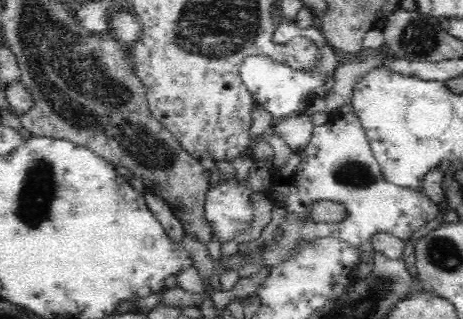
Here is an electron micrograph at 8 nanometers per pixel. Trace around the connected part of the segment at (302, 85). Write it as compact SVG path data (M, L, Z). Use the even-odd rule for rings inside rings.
M278 17L276 31L274 31L275 44L287 44L292 38L300 36L313 41L321 50L320 65L317 68L313 68L308 72L292 69L292 67L274 61L274 58L269 55L249 55L248 58L244 58L244 62L240 67L241 79L252 94L255 103L262 105L266 111L269 111L276 122L284 120L286 117L294 117L297 114L302 114L304 112L303 106L311 103L311 100L316 98L314 89L322 87L328 77L334 77L338 67L341 67L343 64L363 62L360 59L362 54L360 56L348 55L346 52L332 47L323 35L319 25L314 24L310 29L302 29L302 27L298 27L296 19Z

